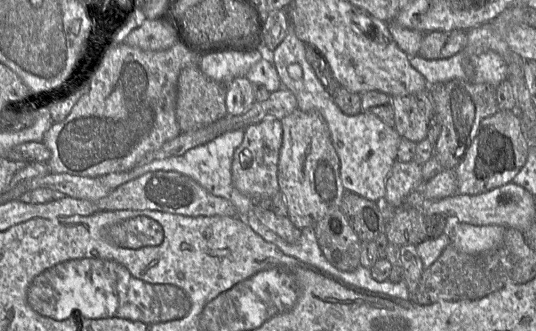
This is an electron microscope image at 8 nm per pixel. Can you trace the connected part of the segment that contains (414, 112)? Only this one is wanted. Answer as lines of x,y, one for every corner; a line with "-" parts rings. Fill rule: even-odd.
412,95
392,97
395,130
402,137
415,143
427,138
428,125
423,111

